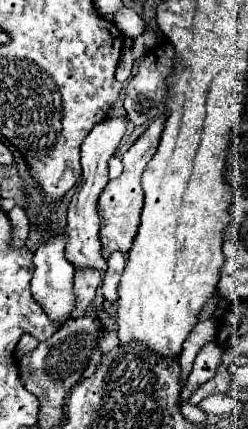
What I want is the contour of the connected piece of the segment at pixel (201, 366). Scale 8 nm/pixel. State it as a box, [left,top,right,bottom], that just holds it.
[181,341,223,403]

